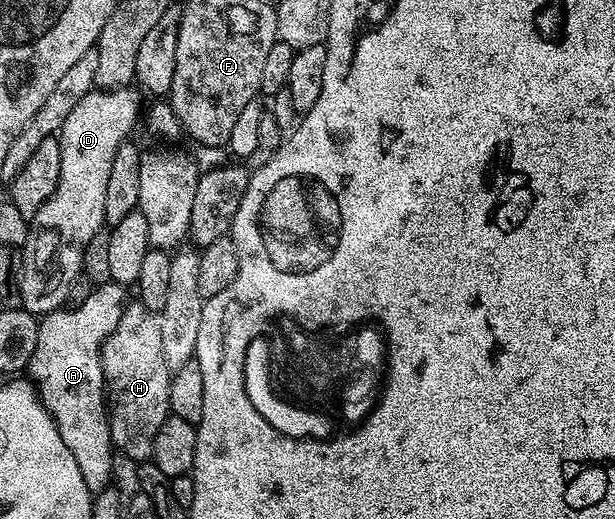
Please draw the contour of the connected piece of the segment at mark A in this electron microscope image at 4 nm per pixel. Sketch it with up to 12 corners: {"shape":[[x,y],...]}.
{"shape":[[99,284],[38,322],[28,369],[92,494],[112,484],[102,341],[128,303]]}

